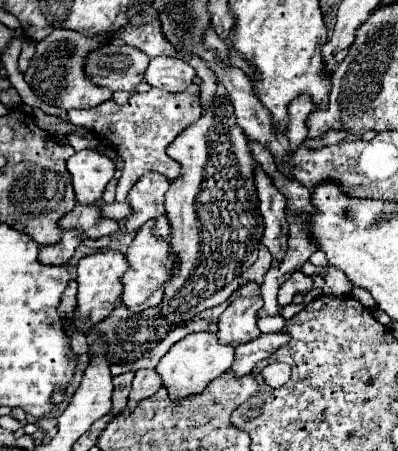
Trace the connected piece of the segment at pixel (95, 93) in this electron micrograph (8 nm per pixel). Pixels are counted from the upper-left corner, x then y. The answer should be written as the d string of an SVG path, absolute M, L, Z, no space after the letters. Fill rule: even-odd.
M54 29L48 37L44 37L44 41L36 41L36 53L34 53L34 57L32 57L32 61L30 61L30 65L28 65L28 69L26 69L26 73L24 73L24 79L26 79L26 83L30 85L30 89L32 89L32 93L38 97L38 99L42 99L44 103L48 103L48 105L54 105L54 107L62 107L62 109L90 109L92 105L98 105L98 103L102 103L102 101L108 101L110 97L112 97L112 91L110 89L104 89L104 87L100 87L100 85L96 85L90 77L88 77L88 73L84 71L84 65L86 65L86 55L88 53L92 53L92 51L96 51L96 49L100 49L102 45L106 45L106 43L112 43L112 39L118 35L120 31L116 31L116 33L98 33L96 37L88 37L88 35L82 35L80 31L68 31L68 29Z

